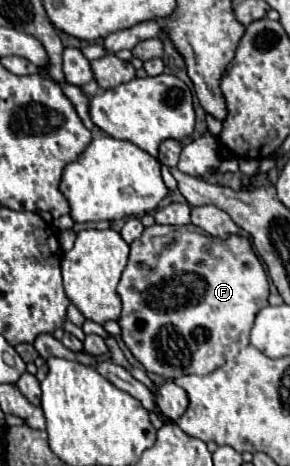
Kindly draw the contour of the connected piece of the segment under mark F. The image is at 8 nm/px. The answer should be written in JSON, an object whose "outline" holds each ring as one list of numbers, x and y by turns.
{"outline":[[195,225,147,227,143,235,131,243,129,261,117,287,123,303,121,319,117,321,123,343,145,367,145,371,167,381,173,381,181,375,209,375,221,367,227,361,231,345,249,345,253,319,261,307,269,305,267,273,255,255,251,241,243,235,217,239,199,231,201,229]]}

